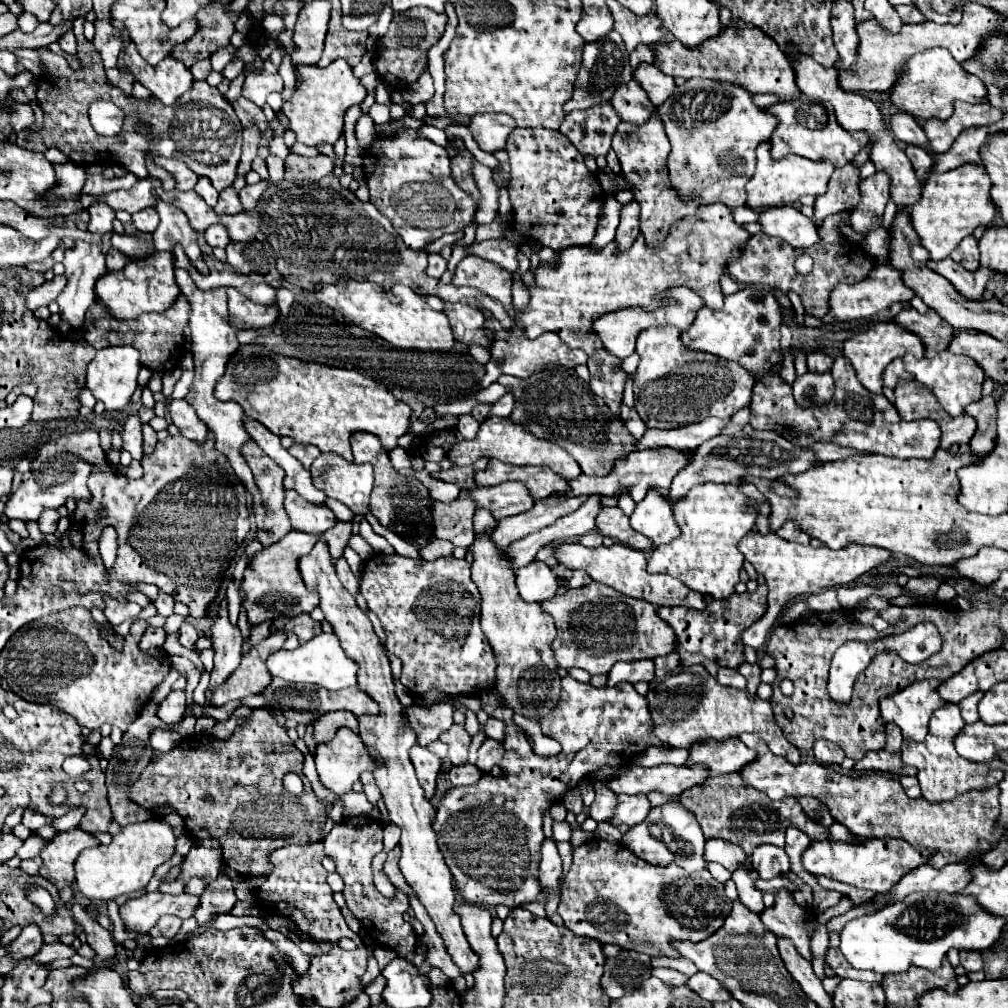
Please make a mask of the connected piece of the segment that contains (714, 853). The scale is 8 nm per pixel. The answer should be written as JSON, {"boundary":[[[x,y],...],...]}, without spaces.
{"boundary":[[[709,839],[705,845],[705,859],[719,863],[733,873],[747,861],[747,855],[741,847],[733,843],[725,843],[723,839]]]}

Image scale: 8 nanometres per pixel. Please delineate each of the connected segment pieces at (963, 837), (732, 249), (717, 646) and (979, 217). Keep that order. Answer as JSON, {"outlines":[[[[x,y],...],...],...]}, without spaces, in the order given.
{"outlines":[[[[745,733],[741,735],[741,741],[757,751],[757,763],[741,771],[745,783],[767,793],[771,799],[783,799],[789,795],[791,797],[813,795],[829,807],[835,821],[843,823],[859,837],[903,839],[909,843],[921,843],[925,847],[937,847],[941,855],[941,867],[965,859],[967,853],[973,851],[973,847],[977,847],[977,839],[989,839],[995,847],[1001,835],[1005,833],[995,827],[999,787],[989,787],[983,791],[967,791],[965,795],[959,795],[951,801],[929,803],[923,797],[909,799],[901,783],[893,777],[885,777],[885,775],[847,777],[819,763],[791,765],[787,759],[773,755],[765,745],[765,741],[759,739],[757,735]]],[[[713,203],[701,205],[695,215],[677,221],[667,239],[655,247],[649,247],[643,235],[639,235],[627,251],[619,251],[615,241],[599,251],[591,245],[567,247],[557,253],[557,263],[539,263],[533,271],[535,285],[527,287],[529,303],[523,311],[515,309],[515,321],[527,339],[537,339],[545,331],[559,333],[567,329],[569,347],[579,345],[591,353],[591,347],[587,343],[581,345],[579,339],[587,339],[595,319],[629,307],[651,311],[651,303],[657,305],[655,297],[669,287],[685,285],[701,295],[707,307],[717,309],[723,303],[719,279],[725,273],[727,261],[739,255],[745,239],[749,239],[749,233],[731,219],[729,207]]],[[[759,585],[759,611],[751,603],[753,599],[749,593],[743,595],[729,595],[727,599],[715,601],[709,599],[709,605],[705,611],[693,611],[687,607],[671,607],[665,609],[665,621],[675,629],[677,633],[677,653],[681,657],[681,667],[691,667],[691,665],[703,665],[713,677],[717,675],[719,667],[733,667],[737,669],[743,663],[743,645],[741,645],[741,631],[745,627],[753,625],[757,617],[761,619],[763,613],[767,611],[767,587]]],[[[965,163],[941,175],[929,175],[923,185],[921,199],[911,207],[911,223],[917,231],[921,245],[931,253],[931,259],[945,259],[961,243],[963,237],[971,235],[975,227],[989,227],[997,215],[995,203],[991,203],[991,179],[983,165]]]]}

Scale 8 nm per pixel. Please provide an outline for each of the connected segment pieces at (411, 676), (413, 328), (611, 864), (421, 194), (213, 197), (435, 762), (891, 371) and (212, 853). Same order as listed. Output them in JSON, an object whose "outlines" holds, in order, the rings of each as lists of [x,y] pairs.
{"outlines":[[[[373,555],[361,577],[361,595],[367,601],[385,631],[385,649],[401,659],[403,673],[401,683],[413,697],[421,697],[429,689],[437,689],[447,695],[481,695],[495,687],[497,661],[489,641],[479,627],[481,597],[471,581],[471,565],[465,559],[439,557],[435,561],[417,561],[401,555]]],[[[339,279],[335,285],[325,285],[317,291],[319,301],[327,307],[343,313],[353,325],[375,333],[393,347],[417,349],[417,351],[449,351],[455,345],[455,337],[445,313],[433,311],[425,299],[413,293],[410,287],[396,284],[391,293],[399,298],[399,303],[391,303],[385,289],[375,283],[357,283],[353,279]]],[[[587,841],[573,851],[573,865],[561,885],[561,903],[557,913],[563,917],[565,927],[577,935],[597,939],[599,943],[613,943],[621,949],[633,949],[649,957],[681,957],[673,949],[673,941],[699,943],[711,937],[725,921],[733,901],[725,895],[723,883],[715,881],[709,871],[697,871],[689,875],[679,867],[653,867],[643,859],[637,859],[621,843]]],[[[397,129],[389,137],[377,137],[365,151],[363,171],[371,203],[391,221],[409,249],[423,249],[445,233],[465,229],[475,217],[475,199],[461,191],[451,177],[449,153],[425,139],[417,129]]],[[[199,177],[199,183],[197,183],[195,191],[197,191],[197,193],[199,193],[211,207],[215,207],[219,193],[217,193],[217,189],[211,185],[211,181],[209,181],[207,177]]],[[[417,743],[409,751],[409,757],[411,757],[411,763],[415,767],[419,785],[425,791],[425,799],[431,799],[435,795],[435,779],[437,779],[437,773],[441,769],[441,759]]],[[[895,359],[895,361],[889,363],[889,367],[887,367],[885,373],[883,373],[883,385],[887,385],[887,387],[893,389],[899,379],[913,379],[913,375],[905,371],[901,359]]],[[[201,839],[201,843],[193,845],[191,851],[185,855],[181,863],[179,879],[189,881],[191,877],[201,877],[207,883],[211,883],[217,877],[221,865],[223,859],[217,839]]]]}

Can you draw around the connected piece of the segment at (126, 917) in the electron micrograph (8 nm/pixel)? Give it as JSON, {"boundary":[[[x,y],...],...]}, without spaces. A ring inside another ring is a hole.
{"boundary":[[[145,893],[139,899],[129,899],[121,909],[121,919],[125,929],[149,933],[161,915],[177,915],[179,919],[189,919],[199,907],[199,897],[189,893],[167,895],[167,893]]]}

